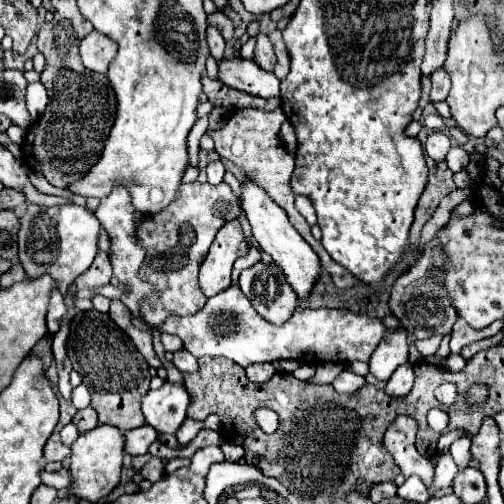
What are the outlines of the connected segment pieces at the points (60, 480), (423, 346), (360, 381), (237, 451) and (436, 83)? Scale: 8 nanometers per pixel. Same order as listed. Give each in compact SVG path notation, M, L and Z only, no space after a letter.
M61 468L61 470L55 470L55 472L41 470L39 476L41 476L41 482L43 482L43 484L49 484L49 486L53 486L53 488L57 488L57 490L67 488L69 482L71 482L71 476L69 476L69 470L67 470L67 468Z
M433 336L433 338L425 338L425 340L415 342L415 346L417 346L417 350L421 352L421 356L427 358L427 356L431 356L431 354L437 352L439 342L441 342L441 336Z
M343 370L343 372L335 378L333 388L335 388L337 392L349 392L349 394L351 394L351 392L359 390L363 384L365 384L365 378L363 378L363 376L359 376L359 374L351 372L351 370Z
M223 442L221 450L225 454L225 460L229 462L237 462L239 458L243 458L243 448L239 444L231 444L231 442Z
M437 68L433 74L431 74L431 102L439 102L439 100L445 100L447 94L449 94L449 88L451 88L451 78L447 76L447 70L445 68Z

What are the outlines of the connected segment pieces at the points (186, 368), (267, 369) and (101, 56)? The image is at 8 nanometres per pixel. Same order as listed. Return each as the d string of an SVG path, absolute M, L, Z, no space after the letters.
M181 348L173 354L173 364L177 366L179 372L195 372L197 370L197 358L191 356L191 352L187 352L185 348Z
M251 364L247 368L247 378L253 382L267 382L267 378L273 374L275 374L273 364Z
M91 32L81 42L81 60L93 72L107 72L109 62L115 58L117 44L101 32Z

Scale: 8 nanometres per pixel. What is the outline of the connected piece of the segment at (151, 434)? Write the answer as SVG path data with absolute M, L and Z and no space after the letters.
M149 424L145 426L139 426L135 430L125 430L125 452L131 454L131 456L137 456L137 454L145 454L147 448L151 446L151 442L157 438L157 432L155 428L151 428Z

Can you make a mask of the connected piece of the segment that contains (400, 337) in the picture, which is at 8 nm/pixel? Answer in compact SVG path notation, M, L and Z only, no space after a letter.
M403 328L387 330L379 346L375 348L369 366L371 374L379 380L389 380L389 376L401 366L409 362L409 342Z

